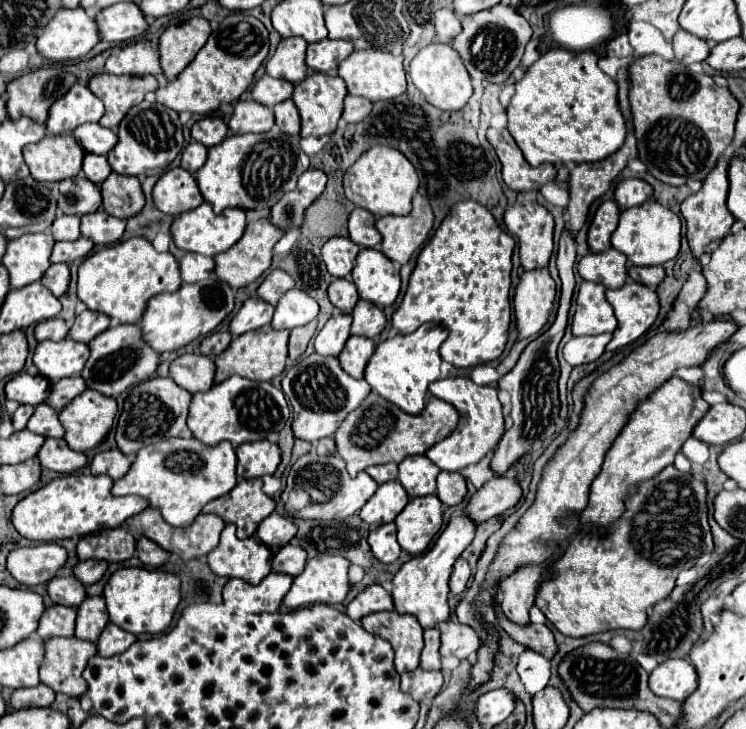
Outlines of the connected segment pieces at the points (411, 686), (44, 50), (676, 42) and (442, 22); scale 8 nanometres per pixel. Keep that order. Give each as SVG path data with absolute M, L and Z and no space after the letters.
M415 668L401 676L401 690L407 692L413 700L423 702L425 698L435 698L443 686L441 672L427 672L423 668Z
M61 8L37 38L37 52L55 62L83 58L99 42L97 24L83 8Z
M679 30L673 38L673 50L675 58L689 66L693 62L703 62L709 56L709 42L695 38L695 34L687 30Z
M451 8L437 10L435 18L433 18L433 24L435 24L435 30L437 30L439 42L451 42L461 30L461 22Z

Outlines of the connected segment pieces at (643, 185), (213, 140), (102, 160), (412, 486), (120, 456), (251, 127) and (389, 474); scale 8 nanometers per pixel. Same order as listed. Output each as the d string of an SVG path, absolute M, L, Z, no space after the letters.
M641 178L621 180L615 188L615 202L619 204L621 210L631 208L631 206L639 206L639 204L647 202L651 196L653 196L653 188Z
M211 116L203 118L203 120L195 122L193 128L191 128L191 136L197 142L201 142L203 146L207 146L207 148L223 142L225 136L227 136L227 132L229 132L227 124L221 118L215 118L215 116L213 118Z
M85 154L85 158L83 158L83 172L85 172L85 176L91 182L101 184L111 174L111 166L109 166L109 162L107 162L105 156Z
M409 456L399 464L399 482L407 490L409 498L427 496L437 490L439 468L427 456Z
M113 448L113 450L105 450L105 452L95 454L95 458L89 464L91 474L95 474L95 476L107 474L113 480L119 480L121 476L125 476L127 470L129 470L129 466L131 464L129 464L127 456L119 448Z
M239 100L229 120L229 128L233 134L267 132L271 130L273 124L275 124L273 112L255 100Z
M381 464L365 470L377 484L385 484L389 480L397 480L397 464Z

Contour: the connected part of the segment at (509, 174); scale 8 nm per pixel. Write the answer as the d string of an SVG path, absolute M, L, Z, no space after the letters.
M487 130L487 140L495 148L501 164L503 164L503 180L505 184L515 192L527 192L527 190L539 190L543 184L555 178L557 170L551 164L543 166L529 166L523 158L517 142L511 138L509 130Z

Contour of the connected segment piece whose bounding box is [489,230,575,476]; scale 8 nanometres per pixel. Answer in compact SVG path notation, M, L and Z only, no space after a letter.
M563 230L563 236L559 240L557 268L559 268L559 278L561 278L563 286L561 286L561 298L559 298L559 310L557 310L555 322L549 326L549 330L545 330L543 334L539 334L535 340L531 340L527 344L527 348L519 356L519 362L515 364L515 368L511 372L507 372L505 376L501 376L501 380L499 380L499 388L507 390L511 394L513 428L503 434L503 438L489 462L489 468L497 476L507 474L507 470L529 452L531 444L541 434L545 434L547 426L555 424L559 420L561 402L559 402L559 390L557 390L557 380L559 380L557 346L559 346L559 342L565 334L565 328L567 328L567 314L569 314L571 296L573 296L573 288L575 288L575 240L571 238L571 234L567 230Z

